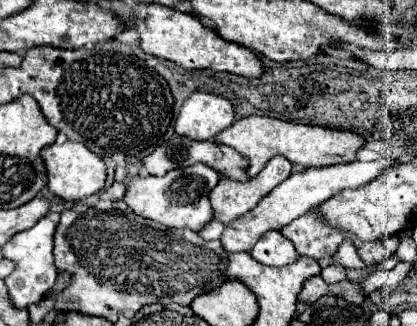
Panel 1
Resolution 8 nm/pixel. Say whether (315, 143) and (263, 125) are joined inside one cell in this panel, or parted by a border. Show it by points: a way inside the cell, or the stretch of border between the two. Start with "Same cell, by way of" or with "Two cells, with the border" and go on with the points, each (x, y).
Same cell, by way of (291, 128)

